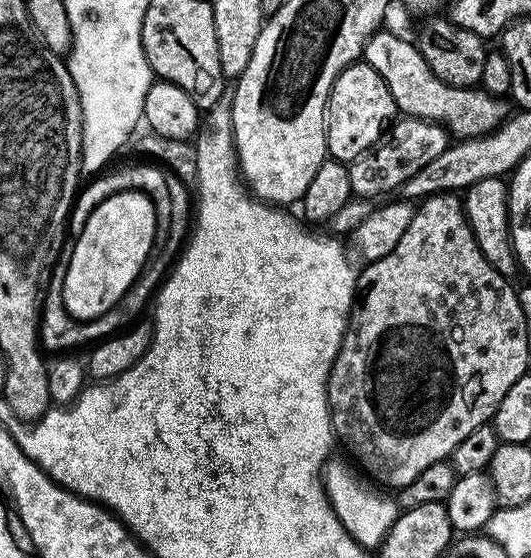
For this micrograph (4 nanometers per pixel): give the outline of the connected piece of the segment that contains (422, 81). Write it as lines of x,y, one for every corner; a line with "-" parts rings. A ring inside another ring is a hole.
376,31
365,43
362,60
389,87
389,95
393,95
396,110
409,117
420,117
426,121
437,121
452,138
483,137
492,133
495,126
503,124
509,110
503,106
500,98
492,97
481,87
458,89
455,85
445,83
433,75
429,63
421,55
418,44
414,40
406,41
395,33

